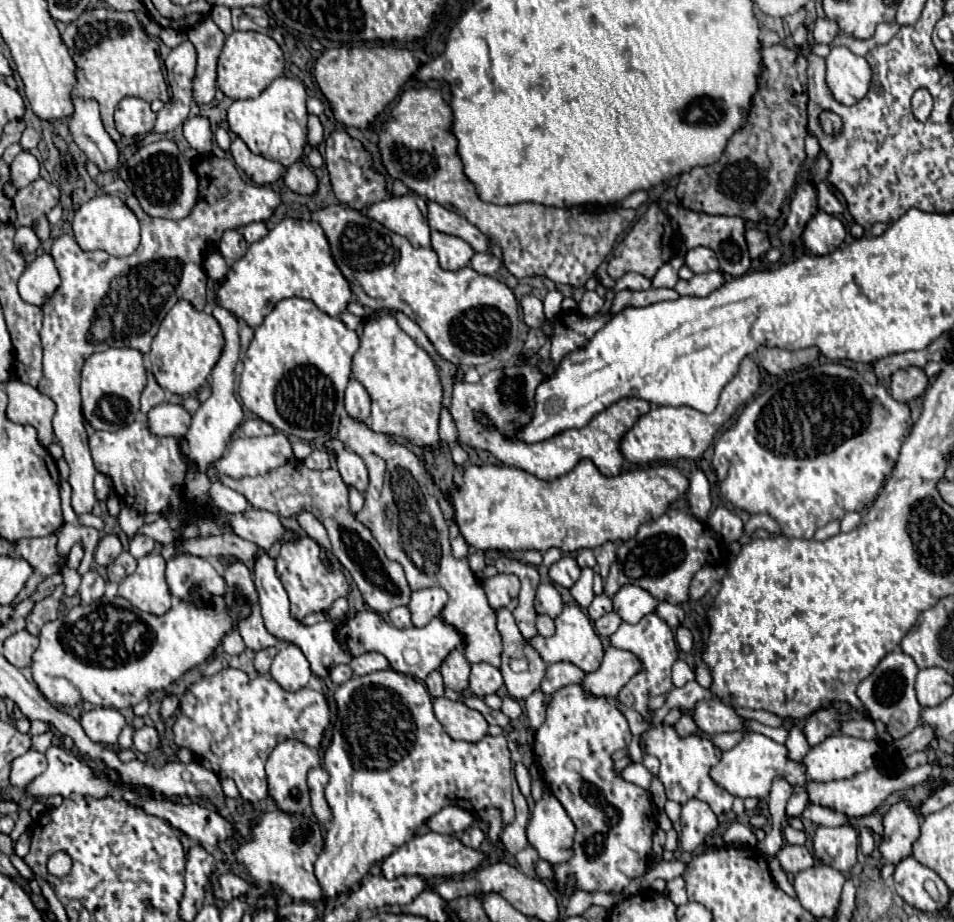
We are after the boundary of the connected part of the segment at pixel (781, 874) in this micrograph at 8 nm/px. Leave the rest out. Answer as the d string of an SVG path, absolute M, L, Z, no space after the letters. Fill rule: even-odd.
M772 859L768 865L770 873L776 884L779 886L779 888L782 889L789 896L796 898L797 896L793 888L793 885L788 879L787 874L782 870L778 859Z

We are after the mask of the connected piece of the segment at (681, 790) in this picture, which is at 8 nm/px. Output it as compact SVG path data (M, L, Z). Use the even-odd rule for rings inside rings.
M653 727L651 731L647 731L643 735L643 741L647 745L647 753L655 755L661 761L661 769L657 773L659 781L665 785L665 793L667 799L677 801L677 803L685 803L687 799L699 799L705 801L715 815L727 813L733 805L733 797L721 789L711 777L709 777L709 769L713 765L717 765L717 761L721 759L721 751L709 741L709 737L677 737L673 727Z

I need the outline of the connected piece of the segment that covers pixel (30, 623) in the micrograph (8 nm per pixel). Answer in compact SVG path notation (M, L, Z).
M63 584L59 585L51 595L47 595L43 601L35 603L31 613L25 617L27 621L27 631L35 637L39 637L39 631L45 623L55 621L59 617L59 605L65 601L65 593Z

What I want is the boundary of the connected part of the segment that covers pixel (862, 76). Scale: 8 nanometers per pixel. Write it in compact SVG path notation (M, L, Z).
M833 47L825 57L827 63L827 87L835 101L843 105L855 105L861 101L871 83L871 67L865 57L855 55L849 47Z

